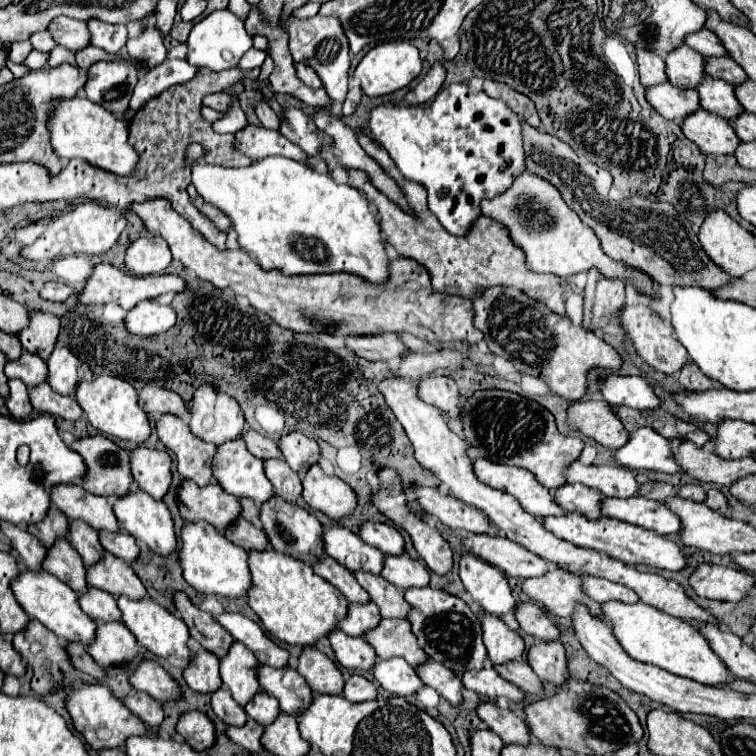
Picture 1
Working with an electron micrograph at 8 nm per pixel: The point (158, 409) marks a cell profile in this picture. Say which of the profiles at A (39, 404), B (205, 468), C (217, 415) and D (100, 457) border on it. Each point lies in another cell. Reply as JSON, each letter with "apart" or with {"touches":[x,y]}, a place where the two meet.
{"A":"apart","B":{"touches":[175,415]},"C":{"touches":[190,412]},"D":"apart"}

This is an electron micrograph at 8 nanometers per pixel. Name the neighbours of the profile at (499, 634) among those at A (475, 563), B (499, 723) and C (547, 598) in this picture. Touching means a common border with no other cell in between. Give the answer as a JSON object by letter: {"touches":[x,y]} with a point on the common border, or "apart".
{"A":{"touches":[492,614]},"B":"apart","C":"apart"}

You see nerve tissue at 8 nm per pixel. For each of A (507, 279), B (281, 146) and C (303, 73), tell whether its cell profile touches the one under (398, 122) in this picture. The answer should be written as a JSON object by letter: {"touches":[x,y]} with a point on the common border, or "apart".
{"A":{"touches":[425,189]},"B":"apart","C":"apart"}

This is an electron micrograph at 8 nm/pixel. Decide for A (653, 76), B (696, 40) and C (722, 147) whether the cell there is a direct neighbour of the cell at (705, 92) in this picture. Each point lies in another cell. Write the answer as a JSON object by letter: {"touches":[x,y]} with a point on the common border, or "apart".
{"A":"apart","B":"apart","C":{"touches":[716,114]}}

